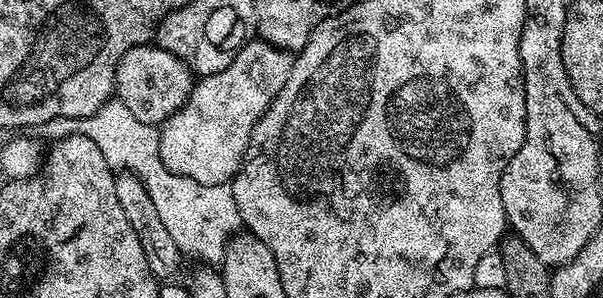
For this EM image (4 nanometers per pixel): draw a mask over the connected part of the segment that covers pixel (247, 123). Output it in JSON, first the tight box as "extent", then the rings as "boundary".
{"extent":[160,38,294,184],"boundary":[[[254,38],[242,46],[239,54],[235,54],[227,70],[219,70],[210,76],[200,77],[185,105],[172,118],[166,120],[160,129],[161,154],[166,164],[179,175],[200,184],[229,184],[245,159],[253,127],[257,125],[259,118],[263,118],[279,90],[283,90],[289,72],[293,69],[293,61],[294,57],[286,49],[275,48],[263,39]]]}

